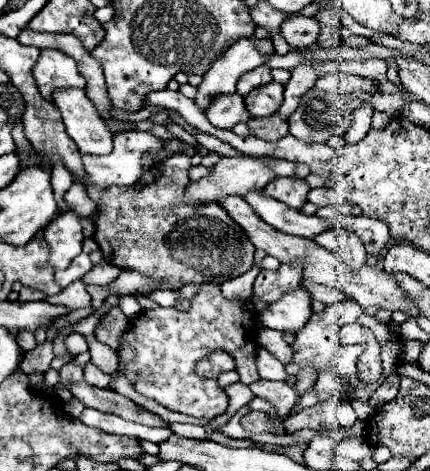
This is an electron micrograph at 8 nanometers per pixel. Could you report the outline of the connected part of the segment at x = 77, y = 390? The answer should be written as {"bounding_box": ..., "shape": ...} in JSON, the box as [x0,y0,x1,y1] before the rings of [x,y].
{"bounding_box":[71,382,163,426],"shape":[[[79,382],[79,384],[71,386],[71,392],[75,398],[79,398],[89,408],[95,408],[101,412],[111,412],[123,420],[145,424],[145,426],[163,426],[159,416],[139,410],[129,398],[125,398],[113,390],[89,386],[87,382]]]}

